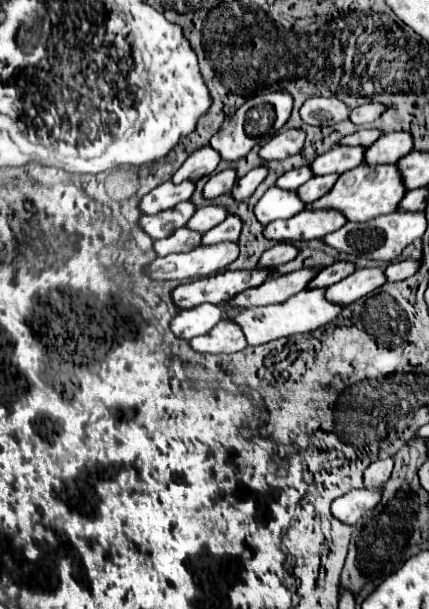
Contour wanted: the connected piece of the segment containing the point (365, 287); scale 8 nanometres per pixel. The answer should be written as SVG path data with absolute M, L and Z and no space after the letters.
M361 268L355 270L351 276L339 280L337 284L327 288L327 300L347 306L363 296L367 296L369 292L377 290L379 286L385 284L385 270L383 268Z

